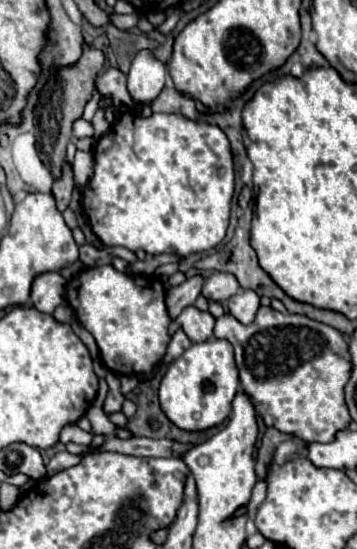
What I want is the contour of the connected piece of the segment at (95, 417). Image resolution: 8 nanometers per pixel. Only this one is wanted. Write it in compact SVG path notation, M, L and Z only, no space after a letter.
M92 405L92 407L88 409L86 417L88 417L88 419L90 419L90 423L92 423L92 433L116 435L116 437L122 437L122 439L132 437L126 429L116 429L116 425L112 425L112 423L108 421L108 417L104 415L104 411L102 411L100 407L96 407L96 405Z

